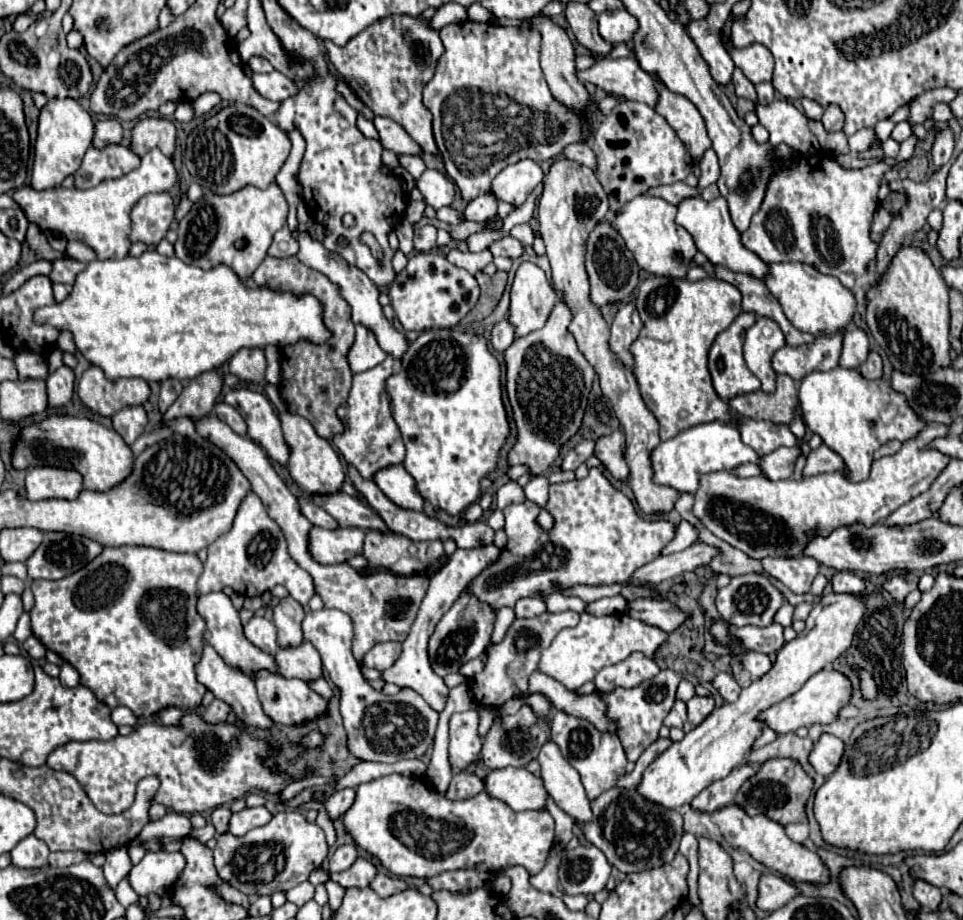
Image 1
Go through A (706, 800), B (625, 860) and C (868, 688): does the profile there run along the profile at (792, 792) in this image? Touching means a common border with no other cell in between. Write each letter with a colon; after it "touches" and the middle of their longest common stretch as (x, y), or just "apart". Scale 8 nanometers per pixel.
A: touches (743, 783)
B: apart
C: apart

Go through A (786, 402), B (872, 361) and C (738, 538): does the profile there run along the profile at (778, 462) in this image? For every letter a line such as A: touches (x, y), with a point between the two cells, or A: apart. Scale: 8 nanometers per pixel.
A: apart
B: apart
C: touches (777, 479)

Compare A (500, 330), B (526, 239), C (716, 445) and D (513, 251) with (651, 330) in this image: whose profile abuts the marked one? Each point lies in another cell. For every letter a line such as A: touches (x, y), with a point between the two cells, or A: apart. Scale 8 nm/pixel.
A: apart
B: apart
C: touches (709, 421)
D: apart

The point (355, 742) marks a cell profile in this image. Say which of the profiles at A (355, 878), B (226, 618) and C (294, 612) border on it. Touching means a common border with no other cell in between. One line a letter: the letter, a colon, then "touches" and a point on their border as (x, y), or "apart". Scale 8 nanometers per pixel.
A: apart
B: apart
C: touches (301, 626)

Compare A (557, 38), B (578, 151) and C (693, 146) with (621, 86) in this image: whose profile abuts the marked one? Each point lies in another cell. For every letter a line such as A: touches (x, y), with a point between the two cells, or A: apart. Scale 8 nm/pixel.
A: touches (578, 78)
B: apart
C: touches (657, 90)

